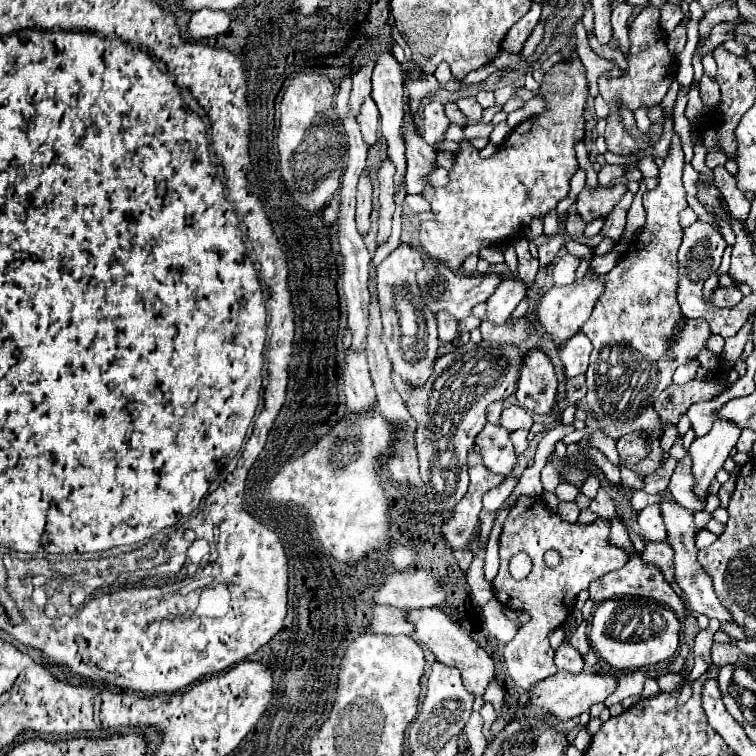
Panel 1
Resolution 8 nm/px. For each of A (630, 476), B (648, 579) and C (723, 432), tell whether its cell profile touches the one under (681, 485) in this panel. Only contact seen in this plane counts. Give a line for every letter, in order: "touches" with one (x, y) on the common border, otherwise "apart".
A: apart
B: apart
C: touches (693, 480)

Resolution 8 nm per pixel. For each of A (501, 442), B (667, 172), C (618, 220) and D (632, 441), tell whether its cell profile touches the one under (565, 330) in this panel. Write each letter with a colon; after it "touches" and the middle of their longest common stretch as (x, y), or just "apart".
A: apart
B: touches (595, 301)
C: apart
D: apart

